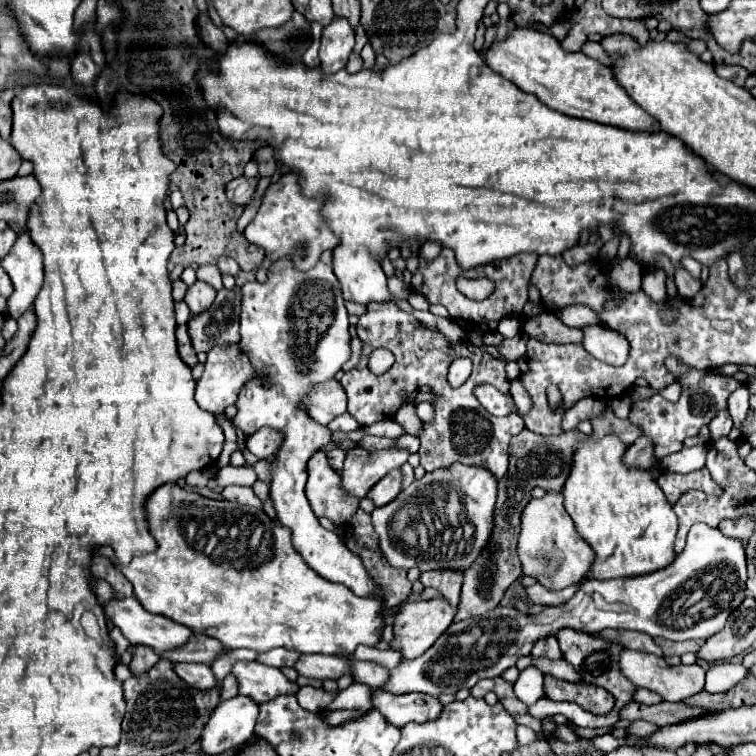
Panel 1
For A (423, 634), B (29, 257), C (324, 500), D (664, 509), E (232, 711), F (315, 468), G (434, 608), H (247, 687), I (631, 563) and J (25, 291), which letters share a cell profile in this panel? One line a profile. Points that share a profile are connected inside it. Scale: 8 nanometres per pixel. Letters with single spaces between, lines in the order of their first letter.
A G
B J
C F
D I
E
H

